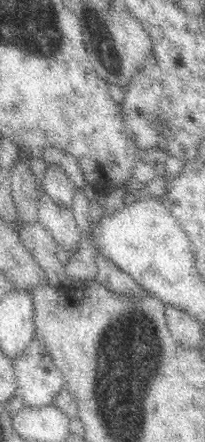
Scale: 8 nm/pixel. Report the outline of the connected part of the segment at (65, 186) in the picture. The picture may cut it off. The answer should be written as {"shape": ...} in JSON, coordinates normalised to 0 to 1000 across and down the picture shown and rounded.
{"shape":[[[298,367],[278,373],[220,376],[200,398],[200,423],[244,441],[254,455],[341,471],[371,428],[351,407],[332,403],[322,387],[302,380],[302,371]]]}

